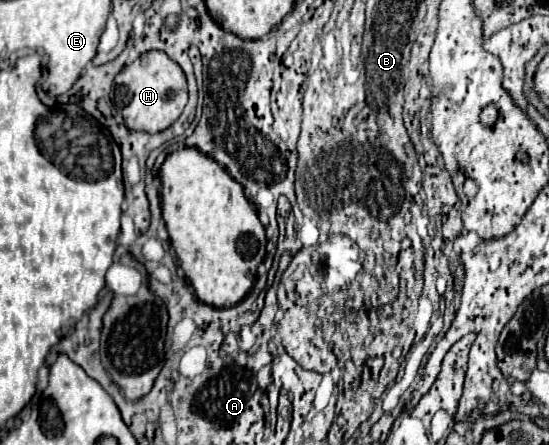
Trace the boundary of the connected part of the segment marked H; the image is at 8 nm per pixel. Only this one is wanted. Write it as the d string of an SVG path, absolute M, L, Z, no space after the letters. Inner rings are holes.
M147 51L125 67L113 83L113 105L123 115L127 129L159 133L171 127L187 103L187 81L181 67L163 51Z

